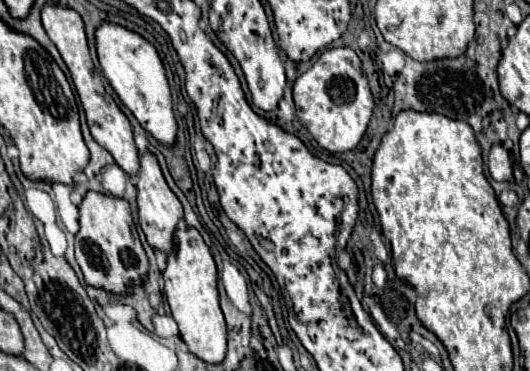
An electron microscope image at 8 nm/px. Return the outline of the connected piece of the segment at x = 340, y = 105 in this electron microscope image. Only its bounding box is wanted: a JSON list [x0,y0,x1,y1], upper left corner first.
[293,47,373,153]

